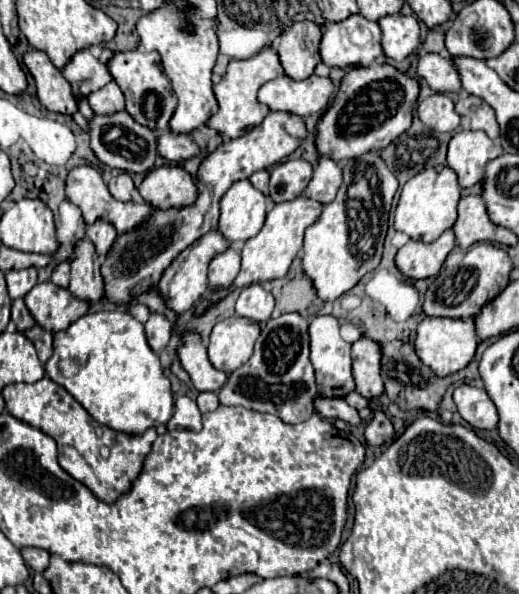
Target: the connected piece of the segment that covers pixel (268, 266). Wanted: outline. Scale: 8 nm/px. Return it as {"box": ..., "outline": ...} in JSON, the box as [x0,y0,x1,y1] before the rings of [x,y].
{"box":[196,197,322,311],"outline":[[[296,197],[292,201],[284,201],[284,203],[276,203],[270,213],[266,215],[266,223],[264,227],[260,229],[260,233],[252,239],[246,241],[244,249],[242,249],[242,269],[236,277],[236,283],[228,289],[228,291],[216,291],[208,297],[204,297],[196,311],[202,311],[208,301],[218,301],[222,297],[226,297],[232,289],[236,287],[246,287],[250,283],[262,283],[262,281],[270,281],[270,279],[280,279],[286,275],[292,259],[298,255],[298,251],[302,249],[302,237],[304,237],[304,229],[310,227],[312,223],[316,223],[320,219],[320,213],[322,213],[322,203],[314,201],[314,199],[308,199],[308,197]]]}

